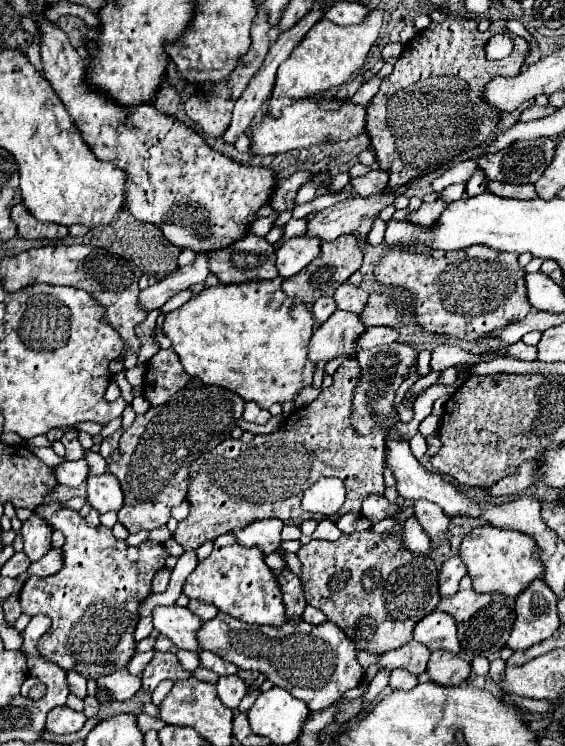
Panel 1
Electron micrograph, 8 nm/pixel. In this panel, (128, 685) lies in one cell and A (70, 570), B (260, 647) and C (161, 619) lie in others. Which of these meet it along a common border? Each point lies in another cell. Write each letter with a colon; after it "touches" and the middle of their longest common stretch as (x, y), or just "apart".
A: touches (112, 672)
B: apart
C: apart

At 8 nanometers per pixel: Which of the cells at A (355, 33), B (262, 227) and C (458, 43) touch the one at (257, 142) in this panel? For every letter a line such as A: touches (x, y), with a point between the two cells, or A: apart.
A: touches (289, 104)
B: apart
C: touches (366, 119)

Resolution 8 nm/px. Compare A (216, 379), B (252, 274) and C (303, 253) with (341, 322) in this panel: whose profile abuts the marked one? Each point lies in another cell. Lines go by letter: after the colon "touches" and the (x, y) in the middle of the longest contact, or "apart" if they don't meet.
A: touches (307, 350)
B: apart
C: apart

